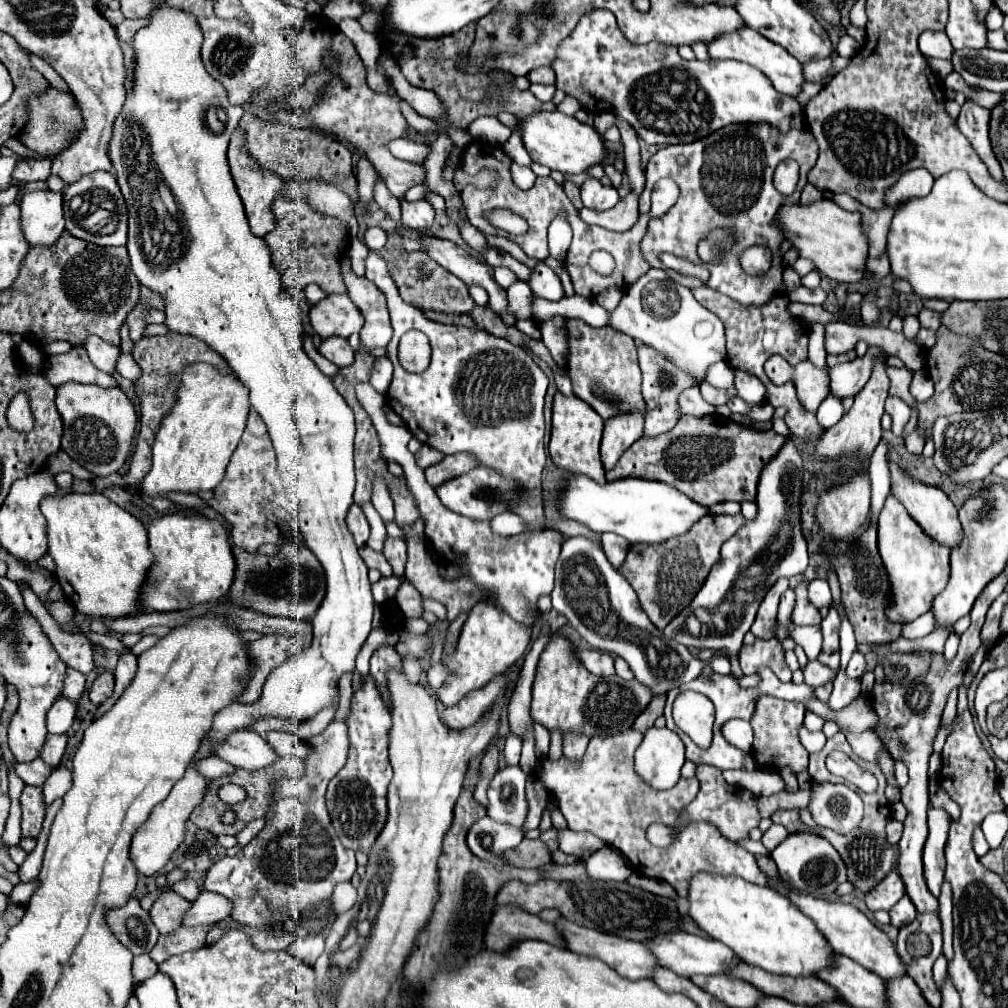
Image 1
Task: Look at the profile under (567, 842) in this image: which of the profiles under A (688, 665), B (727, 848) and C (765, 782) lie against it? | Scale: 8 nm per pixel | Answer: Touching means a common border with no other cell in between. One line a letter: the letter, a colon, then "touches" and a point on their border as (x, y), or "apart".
A: apart
B: touches (587, 832)
C: apart

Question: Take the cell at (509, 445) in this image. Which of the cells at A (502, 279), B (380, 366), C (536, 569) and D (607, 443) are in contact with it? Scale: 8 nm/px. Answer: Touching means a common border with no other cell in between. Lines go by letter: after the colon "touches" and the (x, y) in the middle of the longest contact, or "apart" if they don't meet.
A: apart
B: touches (392, 372)
C: touches (534, 530)
D: apart

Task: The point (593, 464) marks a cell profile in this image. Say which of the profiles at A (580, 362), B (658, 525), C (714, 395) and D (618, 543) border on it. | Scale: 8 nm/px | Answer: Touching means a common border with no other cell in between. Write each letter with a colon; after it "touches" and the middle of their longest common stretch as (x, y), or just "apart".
A: touches (590, 406)
B: touches (587, 476)
C: apart
D: apart

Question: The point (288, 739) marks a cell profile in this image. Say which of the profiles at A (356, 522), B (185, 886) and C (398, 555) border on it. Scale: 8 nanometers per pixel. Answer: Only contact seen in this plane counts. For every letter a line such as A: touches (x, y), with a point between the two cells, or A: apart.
A: apart
B: apart
C: apart

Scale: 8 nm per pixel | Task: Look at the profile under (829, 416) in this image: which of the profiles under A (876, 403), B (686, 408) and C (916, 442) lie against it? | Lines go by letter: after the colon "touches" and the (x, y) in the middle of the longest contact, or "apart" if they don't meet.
A: touches (835, 423)
B: apart
C: apart

